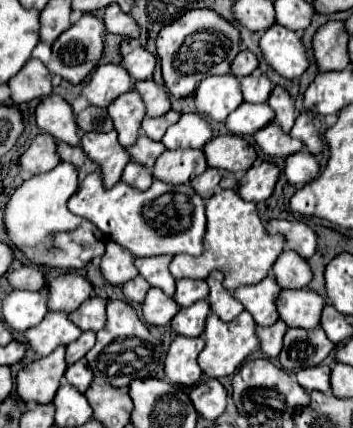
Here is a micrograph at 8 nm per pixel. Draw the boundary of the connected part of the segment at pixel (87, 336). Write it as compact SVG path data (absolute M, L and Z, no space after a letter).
M84 331L74 343L68 345L68 349L66 349L66 363L72 365L78 359L82 359L92 349L94 341L96 341L96 333L94 331Z

